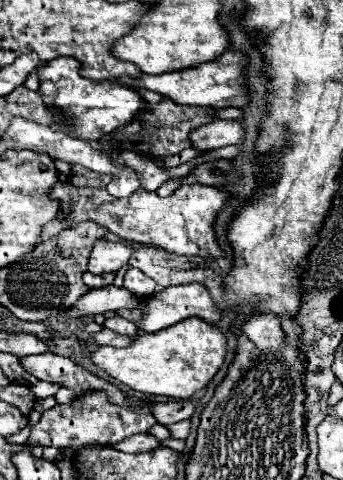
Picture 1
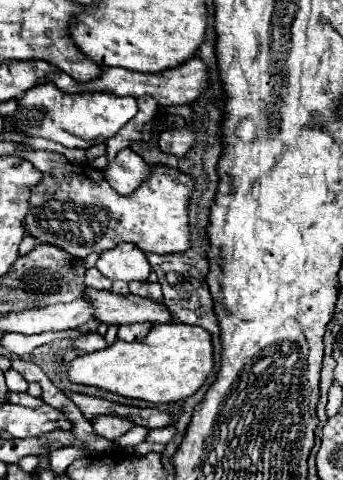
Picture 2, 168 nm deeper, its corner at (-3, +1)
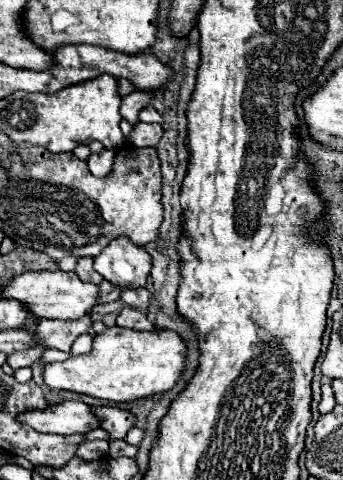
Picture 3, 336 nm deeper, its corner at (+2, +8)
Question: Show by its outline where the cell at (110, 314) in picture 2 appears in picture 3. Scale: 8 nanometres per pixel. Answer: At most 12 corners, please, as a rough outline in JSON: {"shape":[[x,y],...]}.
{"shape":[[26,272],[4,298],[38,318],[78,320],[100,304],[100,286],[76,272]]}

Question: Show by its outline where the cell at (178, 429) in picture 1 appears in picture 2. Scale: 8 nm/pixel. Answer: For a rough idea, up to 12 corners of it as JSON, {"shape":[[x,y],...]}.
{"shape":[[175,427],[151,429],[147,443],[169,443]]}

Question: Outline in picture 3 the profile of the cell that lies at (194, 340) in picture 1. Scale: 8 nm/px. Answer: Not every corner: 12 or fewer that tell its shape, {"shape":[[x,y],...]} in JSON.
{"shape":[[172,330],[94,336],[44,366],[52,390],[130,402],[174,388],[186,340]]}

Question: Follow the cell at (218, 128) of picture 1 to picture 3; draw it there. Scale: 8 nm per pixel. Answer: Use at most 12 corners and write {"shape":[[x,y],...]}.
{"shape":[[140,122],[132,132],[138,148],[156,146],[162,124]]}

